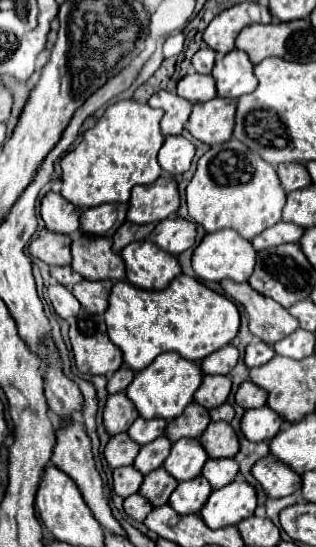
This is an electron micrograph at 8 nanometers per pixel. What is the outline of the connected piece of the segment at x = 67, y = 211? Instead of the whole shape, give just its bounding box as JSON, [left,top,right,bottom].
[40,191,80,235]

